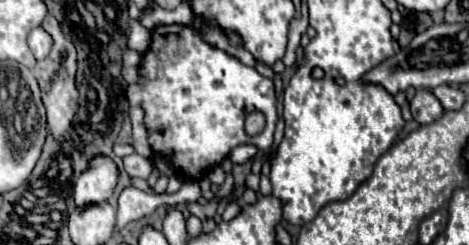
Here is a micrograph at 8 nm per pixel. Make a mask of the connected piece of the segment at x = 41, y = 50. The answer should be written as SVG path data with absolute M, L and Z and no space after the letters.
M35 27L29 33L29 49L37 59L47 57L47 53L51 51L51 35L43 27Z

